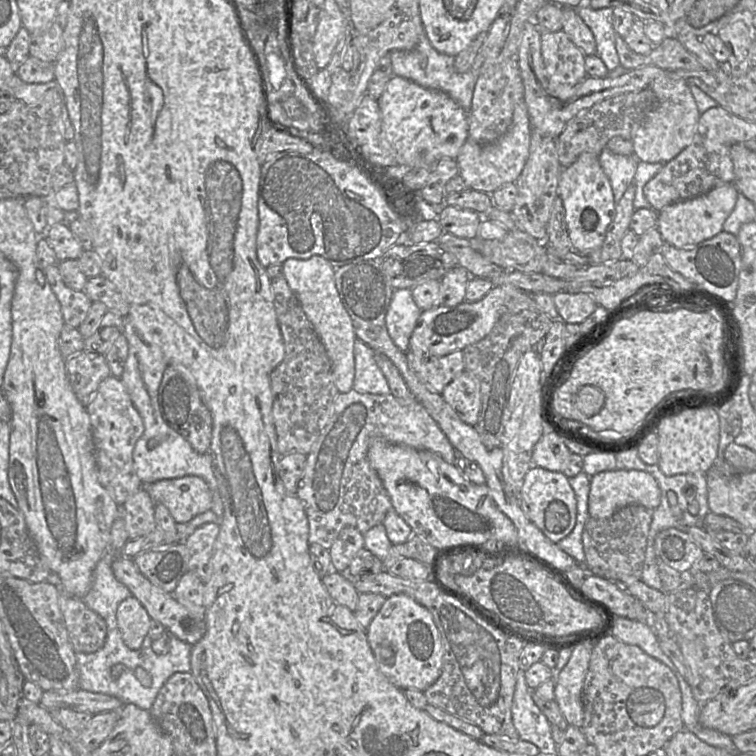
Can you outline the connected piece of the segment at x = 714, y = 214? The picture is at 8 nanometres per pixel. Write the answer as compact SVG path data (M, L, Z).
M724 183L694 198L665 206L658 211L656 228L664 242L680 248L693 248L723 230L724 222L735 207L738 193L734 183Z

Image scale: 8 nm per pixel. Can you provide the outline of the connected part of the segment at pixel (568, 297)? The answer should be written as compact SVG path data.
M558 292L552 297L557 314L564 323L582 323L598 306L585 293Z

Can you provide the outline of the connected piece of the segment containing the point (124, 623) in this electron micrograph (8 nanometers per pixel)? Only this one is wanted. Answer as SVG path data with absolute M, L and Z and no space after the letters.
M134 595L124 599L118 606L116 622L125 645L133 650L141 648L151 620L145 607Z

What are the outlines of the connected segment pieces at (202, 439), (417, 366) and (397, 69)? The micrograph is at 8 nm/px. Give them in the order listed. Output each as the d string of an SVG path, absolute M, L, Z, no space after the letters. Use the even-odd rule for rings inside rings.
M169 362L163 373L158 393L159 415L180 433L199 453L209 453L212 438L212 415L205 405L196 378L178 362Z
M411 349L405 352L408 365L416 376L431 390L441 394L447 384L465 370L463 350L438 358L417 355Z
M424 36L412 50L395 50L390 53L393 74L411 80L418 85L441 91L451 97L467 113L472 104L477 72L468 70L458 73L454 68L454 57L441 53L431 46L429 40Z

